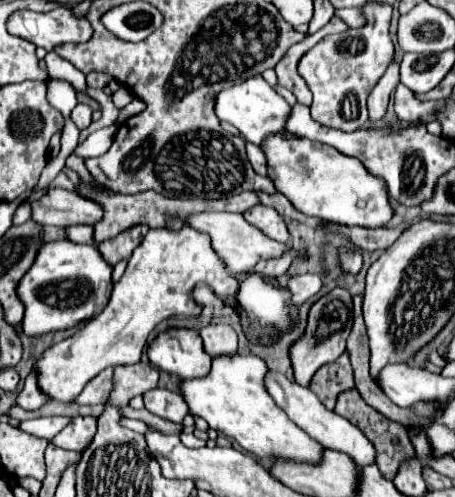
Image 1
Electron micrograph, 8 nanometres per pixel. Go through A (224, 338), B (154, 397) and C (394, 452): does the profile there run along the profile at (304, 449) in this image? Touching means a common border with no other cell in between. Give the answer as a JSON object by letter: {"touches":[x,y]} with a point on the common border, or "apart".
{"A":{"touches":[223,354]},"B":{"touches":[184,401]},"C":"apart"}

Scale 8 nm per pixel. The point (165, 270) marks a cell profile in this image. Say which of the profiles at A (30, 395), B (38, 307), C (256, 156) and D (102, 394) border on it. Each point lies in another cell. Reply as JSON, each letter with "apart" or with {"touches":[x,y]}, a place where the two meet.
{"A":{"touches":[39,386]},"B":{"touches":[102,309]},"C":"apart","D":{"touches":[90,380]}}

